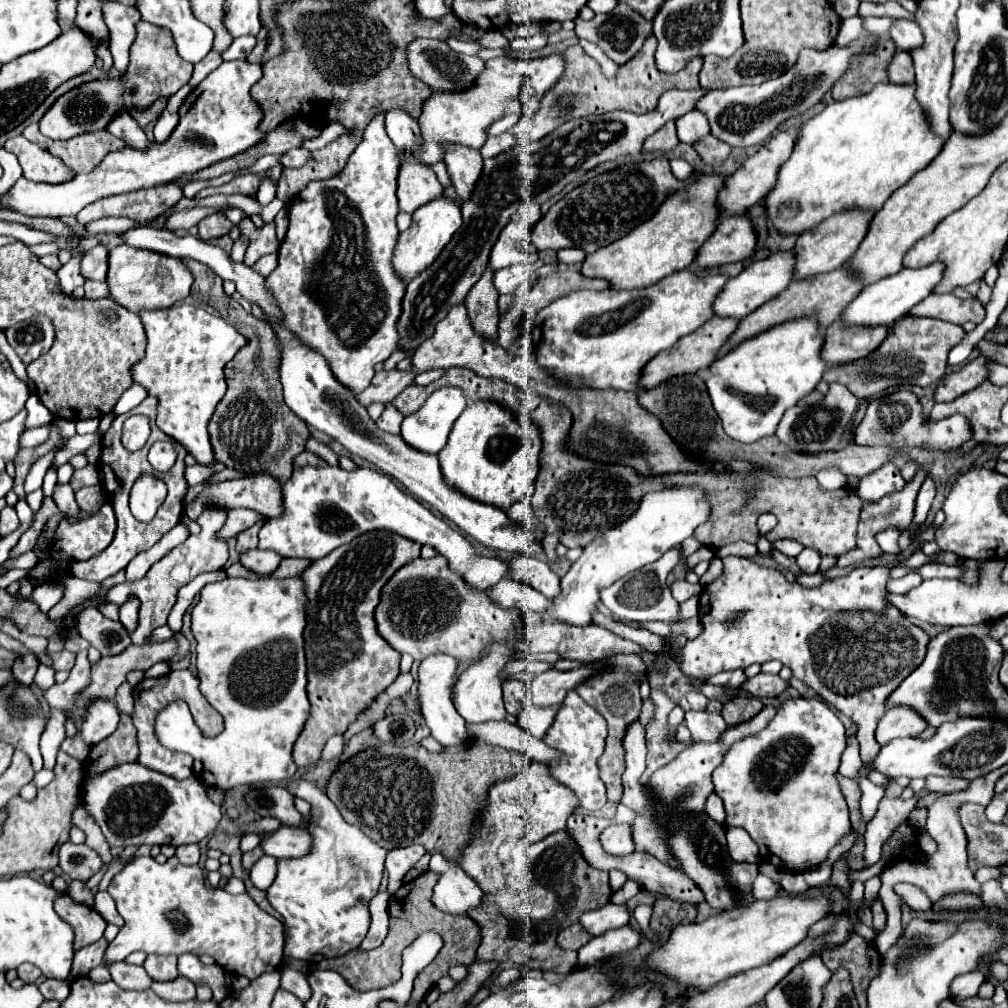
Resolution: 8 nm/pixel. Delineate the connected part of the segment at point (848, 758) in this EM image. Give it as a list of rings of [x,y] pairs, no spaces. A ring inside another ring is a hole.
[[[850,733],[848,735],[848,747],[842,753],[842,763],[840,763],[840,773],[844,777],[856,777],[858,775],[858,767],[860,767],[860,745],[856,741],[856,735]]]

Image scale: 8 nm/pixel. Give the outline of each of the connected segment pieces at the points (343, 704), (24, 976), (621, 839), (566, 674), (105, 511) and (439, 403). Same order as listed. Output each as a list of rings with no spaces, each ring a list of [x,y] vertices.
[[[370,531],[366,535],[360,535],[354,539],[354,543],[348,543],[346,547],[340,547],[338,551],[332,551],[330,555],[316,559],[310,563],[310,567],[302,573],[302,579],[306,583],[306,595],[308,595],[308,627],[306,627],[306,661],[308,661],[308,699],[310,699],[310,717],[294,743],[294,763],[298,767],[308,767],[314,761],[320,759],[322,749],[326,741],[336,735],[344,733],[350,723],[358,719],[358,715],[388,687],[396,681],[400,673],[400,653],[394,651],[376,631],[374,621],[374,609],[380,601],[380,589],[384,583],[406,563],[420,557],[420,545],[402,539],[388,531]]]
[[[24,963],[24,965],[20,965],[18,969],[18,977],[24,981],[24,983],[34,983],[42,973],[38,971],[38,967],[34,967],[34,965],[30,965],[30,963]]]
[[[610,825],[600,833],[600,843],[610,855],[628,855],[634,851],[630,825]]]
[[[600,665],[580,667],[576,671],[556,671],[556,669],[550,669],[550,671],[544,671],[544,673],[536,675],[534,683],[530,687],[534,705],[536,707],[554,707],[554,705],[560,705],[562,699],[566,697],[566,691],[570,687],[576,687],[582,679],[590,677],[598,669],[600,669]]]
[[[106,501],[96,515],[84,517],[76,525],[62,521],[56,531],[52,547],[66,551],[76,561],[86,561],[102,553],[114,539],[114,533],[116,533],[116,515],[114,509],[110,507],[110,501]]]
[[[444,387],[444,389],[434,391],[426,399],[422,409],[418,409],[416,413],[404,417],[404,421],[402,421],[402,439],[404,439],[404,443],[410,445],[416,451],[422,451],[422,453],[428,453],[428,455],[440,453],[442,447],[448,441],[448,433],[452,429],[452,423],[466,409],[466,405],[468,403],[464,399],[464,393],[460,389],[456,389],[456,387]]]

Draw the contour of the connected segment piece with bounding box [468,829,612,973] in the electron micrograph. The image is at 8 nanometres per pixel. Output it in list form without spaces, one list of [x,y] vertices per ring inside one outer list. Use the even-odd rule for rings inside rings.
[[[564,831],[552,833],[544,837],[542,841],[536,841],[522,851],[514,855],[514,867],[510,875],[506,877],[506,887],[498,893],[486,893],[482,897],[482,903],[468,911],[468,915],[480,925],[482,929],[482,945],[478,947],[476,961],[512,961],[520,965],[528,965],[532,969],[550,969],[558,973],[570,973],[578,967],[576,951],[562,951],[556,945],[556,933],[572,923],[578,921],[578,917],[586,911],[600,909],[610,901],[610,885],[608,885],[608,873],[592,869],[580,855],[578,847],[574,847],[574,841]]]

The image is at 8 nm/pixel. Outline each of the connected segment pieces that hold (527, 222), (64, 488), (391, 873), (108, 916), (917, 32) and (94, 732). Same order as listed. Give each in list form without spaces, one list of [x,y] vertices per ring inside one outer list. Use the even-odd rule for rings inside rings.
[[[533,199],[526,201],[510,219],[510,223],[502,229],[498,243],[492,247],[490,253],[490,261],[488,261],[488,269],[490,271],[498,271],[502,267],[520,263],[524,259],[524,251],[526,255],[530,253],[530,231],[534,227],[534,223],[538,223],[538,219],[542,217],[540,213],[540,205]]]
[[[56,485],[56,491],[54,491],[54,497],[52,497],[58,505],[60,511],[64,511],[66,515],[78,515],[80,513],[80,507],[74,499],[74,491],[70,485]]]
[[[410,845],[388,851],[386,857],[386,873],[388,873],[388,893],[394,895],[402,887],[402,877],[410,867],[416,865],[416,861],[426,853],[422,845]]]
[[[100,891],[100,893],[96,893],[96,901],[94,901],[94,909],[106,919],[106,923],[114,923],[114,925],[118,925],[118,927],[122,927],[122,917],[120,917],[120,913],[118,913],[118,909],[116,909],[116,903],[114,903],[114,899],[106,893],[106,891]]]
[[[898,19],[892,25],[890,37],[896,43],[898,51],[912,51],[912,49],[918,49],[924,43],[922,29],[914,21],[906,21],[906,19]]]
[[[94,701],[86,713],[86,719],[82,723],[82,741],[86,745],[96,745],[104,741],[108,735],[112,735],[118,727],[118,709],[112,701]]]

